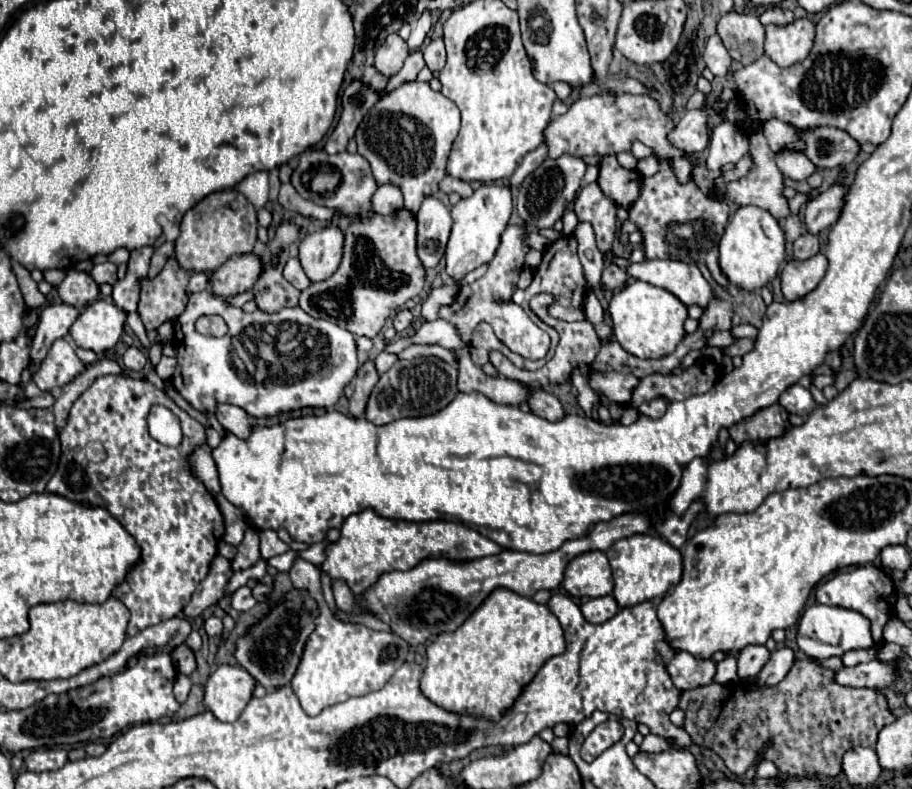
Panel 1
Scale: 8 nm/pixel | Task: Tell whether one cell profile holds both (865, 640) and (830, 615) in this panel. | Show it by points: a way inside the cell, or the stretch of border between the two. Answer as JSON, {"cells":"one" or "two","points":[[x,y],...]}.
{"cells":"one","points":[[848,627]]}

